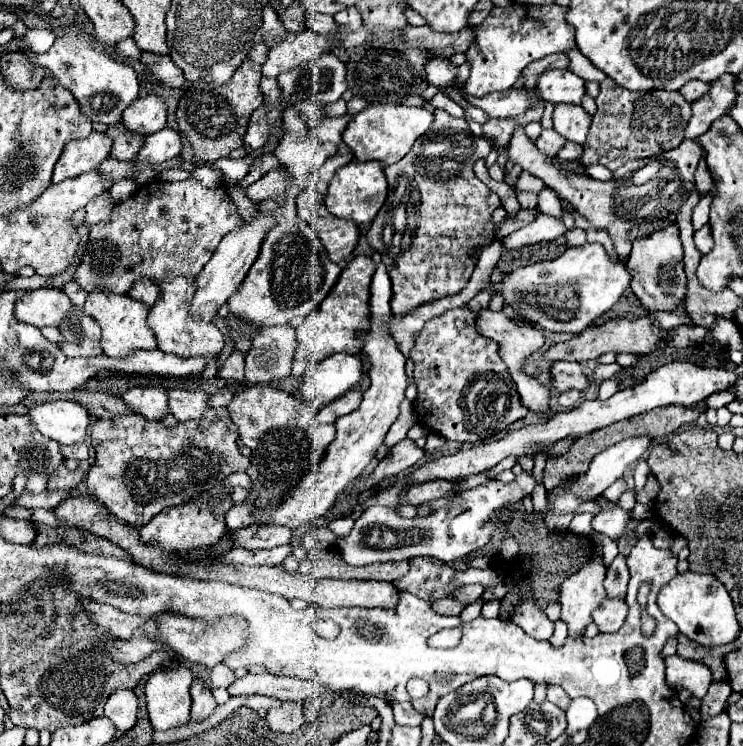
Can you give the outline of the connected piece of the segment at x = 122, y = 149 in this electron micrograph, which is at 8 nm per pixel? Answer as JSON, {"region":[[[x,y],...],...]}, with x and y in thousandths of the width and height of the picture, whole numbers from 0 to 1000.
{"region":[[[166,164],[149,166],[141,180],[152,188],[149,212],[155,212],[155,214],[176,214],[187,204],[187,198],[192,196],[192,190],[195,190],[192,180],[171,174],[166,169]]]}

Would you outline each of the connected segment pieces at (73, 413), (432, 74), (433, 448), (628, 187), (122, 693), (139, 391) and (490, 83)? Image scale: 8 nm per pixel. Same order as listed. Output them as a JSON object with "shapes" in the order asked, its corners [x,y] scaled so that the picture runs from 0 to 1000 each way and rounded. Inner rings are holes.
{"shapes":[[[[61,539],[39,550],[47,574],[79,595],[104,595],[114,590],[120,555],[104,539]]],[[[583,78],[575,86],[575,107],[577,113],[585,113],[591,118],[607,113],[612,107],[615,97],[610,94],[610,88],[604,86],[604,80],[594,80],[594,78]]],[[[579,579],[575,586],[575,592],[572,597],[572,602],[579,607],[585,607],[600,594],[600,588],[588,582],[587,579]]],[[[693,169],[693,177],[682,196],[682,209],[688,217],[699,220],[704,228],[728,239],[739,252],[744,252],[758,268],[771,273],[771,279],[801,306],[814,308],[828,327],[828,338],[833,349],[841,349],[849,338],[849,324],[863,316],[873,316],[890,306],[898,306],[908,298],[908,290],[917,273],[925,268],[927,257],[935,252],[935,225],[946,209],[946,201],[938,188],[919,188],[911,198],[882,209],[879,214],[852,214],[838,225],[825,231],[825,241],[806,244],[787,233],[769,233],[752,228],[720,198],[720,193],[709,185],[704,169]],[[868,223],[882,223],[882,236],[876,241],[855,241],[855,233]]],[[[160,925],[144,936],[141,960],[157,973],[157,979],[176,979],[184,968],[184,933],[179,925]]],[[[176,520],[160,531],[182,555],[201,563],[214,563],[225,550],[225,523],[219,520]]],[[[688,5],[682,11],[664,11],[655,27],[637,38],[639,54],[626,70],[634,99],[623,113],[626,129],[650,131],[664,121],[685,121],[699,105],[701,94],[717,80],[747,70],[766,70],[774,64],[774,38],[760,27],[760,8],[704,8]]]]}

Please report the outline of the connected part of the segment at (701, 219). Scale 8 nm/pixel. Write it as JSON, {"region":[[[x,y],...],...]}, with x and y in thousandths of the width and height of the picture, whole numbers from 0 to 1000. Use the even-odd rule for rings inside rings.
{"region":[[[962,247],[960,252],[946,263],[946,268],[935,276],[935,284],[933,284],[933,306],[938,308],[941,303],[952,300],[954,298],[954,282],[957,282],[957,265],[962,263]]]}

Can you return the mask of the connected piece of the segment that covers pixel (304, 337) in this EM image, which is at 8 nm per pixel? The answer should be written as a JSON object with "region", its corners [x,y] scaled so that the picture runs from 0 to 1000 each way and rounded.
{"region":[[[480,343],[456,367],[451,386],[445,386],[440,402],[424,413],[405,437],[400,437],[400,469],[397,480],[408,480],[413,485],[432,485],[454,472],[483,475],[486,458],[478,456],[483,442],[494,440],[497,426],[497,381],[505,365],[505,351],[497,343]]]}

